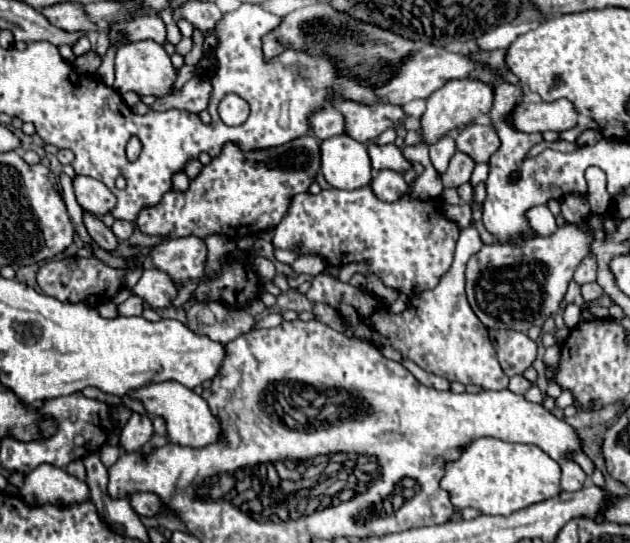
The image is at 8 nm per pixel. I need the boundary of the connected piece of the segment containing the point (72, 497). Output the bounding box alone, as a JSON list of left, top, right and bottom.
[21,464,89,506]

